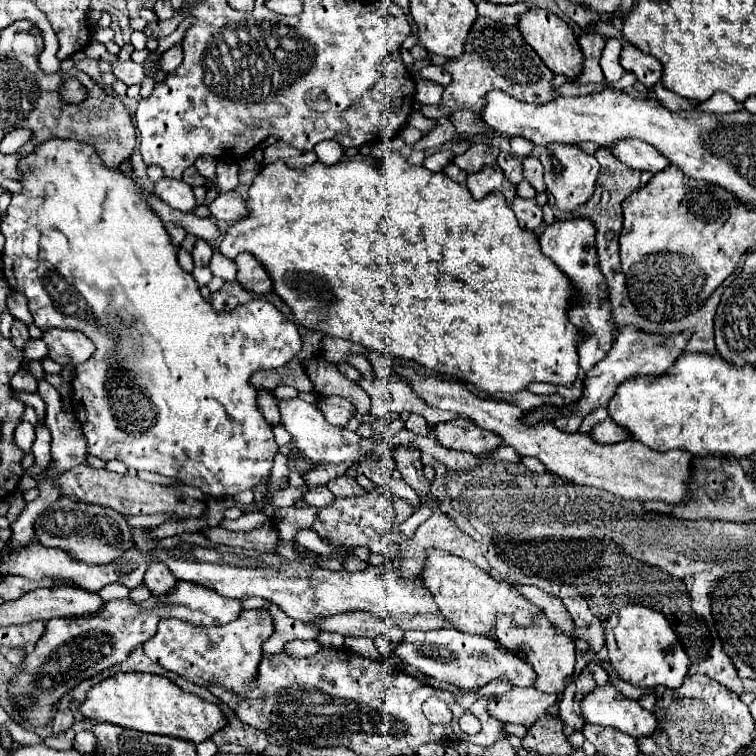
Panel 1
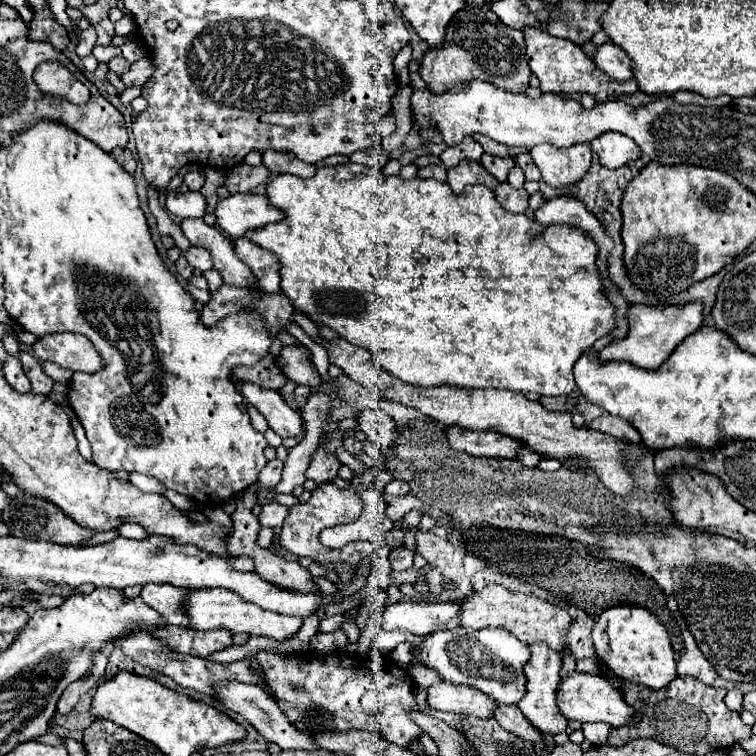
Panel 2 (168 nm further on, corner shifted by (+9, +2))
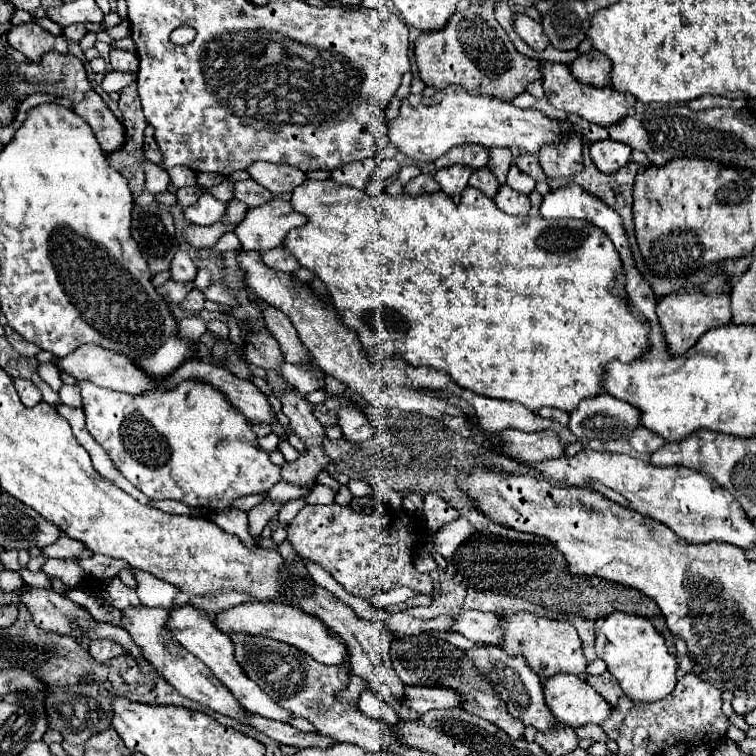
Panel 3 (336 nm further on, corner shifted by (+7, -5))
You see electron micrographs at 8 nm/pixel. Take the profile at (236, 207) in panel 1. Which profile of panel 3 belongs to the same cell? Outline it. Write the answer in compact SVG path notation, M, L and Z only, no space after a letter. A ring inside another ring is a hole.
M271 199L259 207L247 209L245 219L235 225L235 235L245 251L267 251L281 245L289 229L305 223L307 217L297 213L287 201Z

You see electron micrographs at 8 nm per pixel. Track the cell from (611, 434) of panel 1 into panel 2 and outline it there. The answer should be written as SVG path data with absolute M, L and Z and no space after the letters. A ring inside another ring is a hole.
M609 414L607 416L601 416L601 418L593 420L593 424L589 428L599 430L599 432L605 432L609 436L615 436L619 440L627 440L631 444L641 444L639 432L635 432L635 428L627 420L623 420L619 416L609 416Z

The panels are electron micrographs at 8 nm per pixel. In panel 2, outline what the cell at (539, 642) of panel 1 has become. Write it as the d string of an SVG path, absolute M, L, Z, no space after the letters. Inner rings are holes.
M531 644L531 660L525 664L525 676L527 676L527 694L523 696L523 700L517 704L521 708L521 712L525 714L525 718L541 732L541 734L561 734L567 728L567 718L561 716L559 708L557 708L557 684L561 680L559 670L561 670L561 656L559 652L551 652L551 648L547 648L547 644Z

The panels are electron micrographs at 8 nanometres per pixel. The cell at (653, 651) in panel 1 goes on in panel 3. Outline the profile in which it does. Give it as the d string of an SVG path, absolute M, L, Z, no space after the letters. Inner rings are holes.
M615 611L597 629L597 657L607 663L609 673L619 681L625 695L633 701L661 701L677 683L677 661L667 651L665 639L647 617Z

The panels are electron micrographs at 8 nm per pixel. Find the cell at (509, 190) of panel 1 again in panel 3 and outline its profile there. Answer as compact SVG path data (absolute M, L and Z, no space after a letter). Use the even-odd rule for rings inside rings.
M449 167L435 173L435 181L441 185L441 191L445 191L455 203L459 203L461 191L467 187L467 181L471 177L471 167Z

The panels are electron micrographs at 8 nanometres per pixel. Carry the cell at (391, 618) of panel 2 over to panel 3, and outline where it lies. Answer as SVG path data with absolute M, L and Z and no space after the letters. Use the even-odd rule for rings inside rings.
M463 611L453 617L451 631L465 635L473 643L501 643L497 613Z

